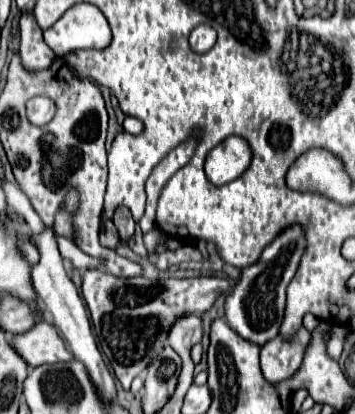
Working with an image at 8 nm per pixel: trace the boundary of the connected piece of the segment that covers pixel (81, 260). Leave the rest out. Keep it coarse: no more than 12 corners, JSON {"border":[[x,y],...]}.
{"border":[[59,237],[61,257],[73,267],[103,269],[101,259],[85,255],[69,237]]}

